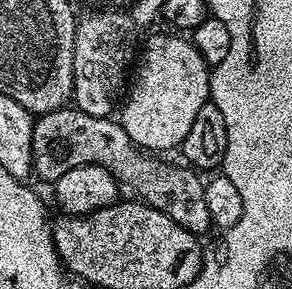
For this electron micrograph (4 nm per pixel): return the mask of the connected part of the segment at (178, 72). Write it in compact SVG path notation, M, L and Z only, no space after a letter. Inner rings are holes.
M170 31L156 32L151 32L150 42L141 46L140 64L133 70L128 92L120 105L120 124L139 150L177 150L200 107L210 101L210 73L193 40L181 41L178 38L181 36Z

